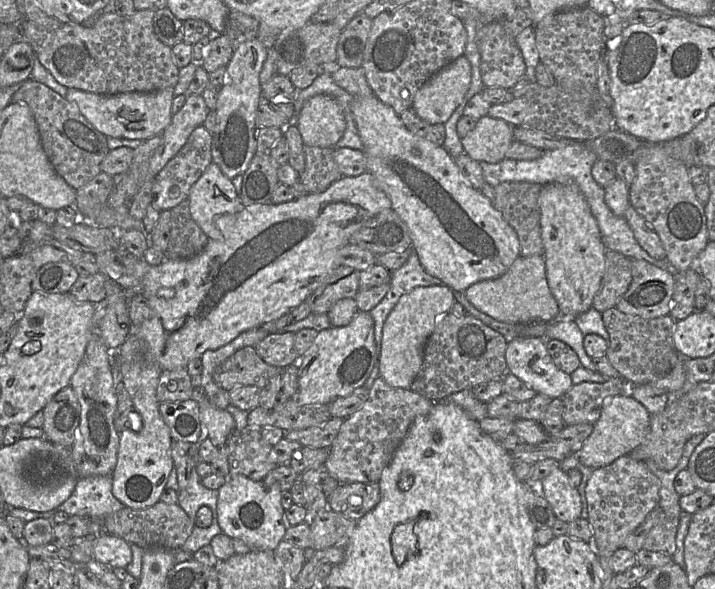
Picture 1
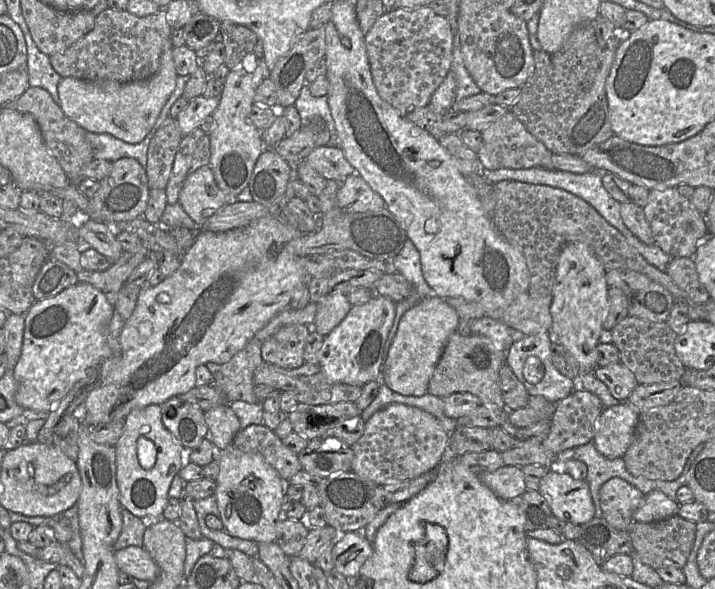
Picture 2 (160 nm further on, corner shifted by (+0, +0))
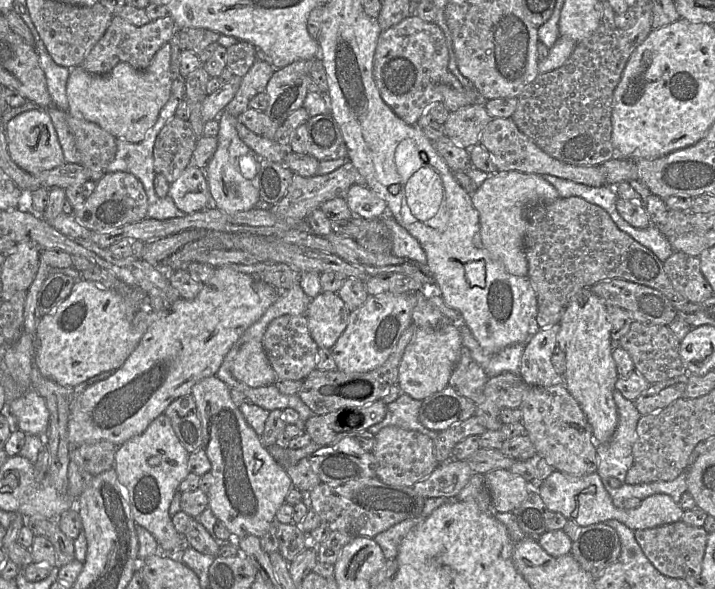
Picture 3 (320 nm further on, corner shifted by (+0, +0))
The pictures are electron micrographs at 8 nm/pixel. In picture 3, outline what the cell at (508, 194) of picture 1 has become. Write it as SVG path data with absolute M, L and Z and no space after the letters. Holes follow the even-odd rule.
M559 197L552 202L529 208L523 246L528 264L527 277L536 293L538 305L565 308L580 290L610 279L623 279L659 290L676 310L689 303L673 288L664 263L650 249L621 231L603 208L580 197Z

